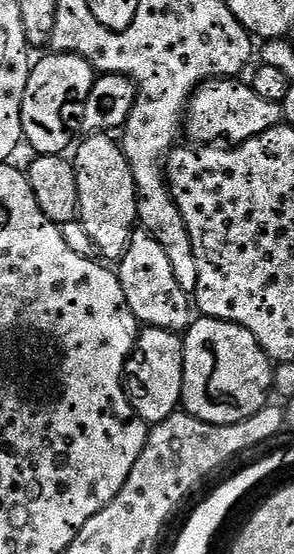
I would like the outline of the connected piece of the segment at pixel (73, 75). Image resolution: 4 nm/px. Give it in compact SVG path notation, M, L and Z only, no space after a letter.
M51 53L37 62L30 70L25 98L21 106L22 136L37 155L60 155L69 145L71 133L67 125L67 109L70 106L82 108L90 96L97 78L95 67L75 53Z

